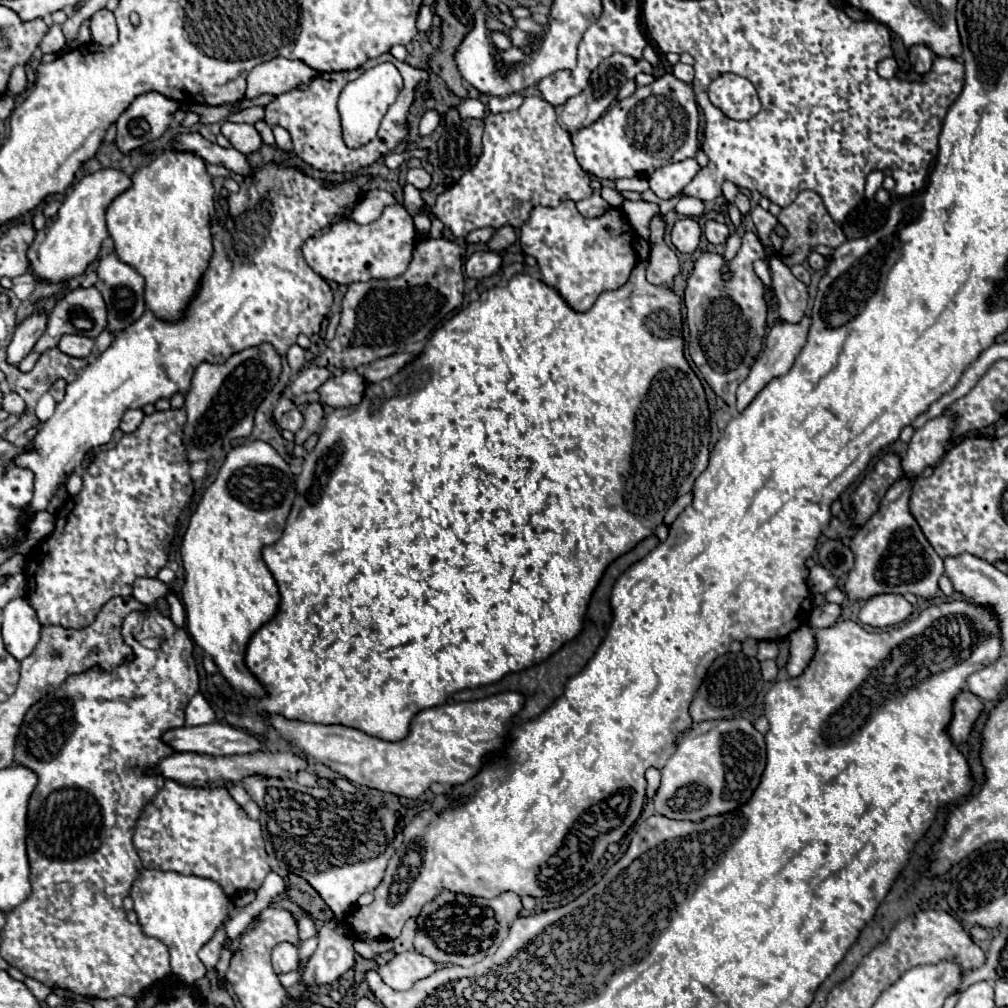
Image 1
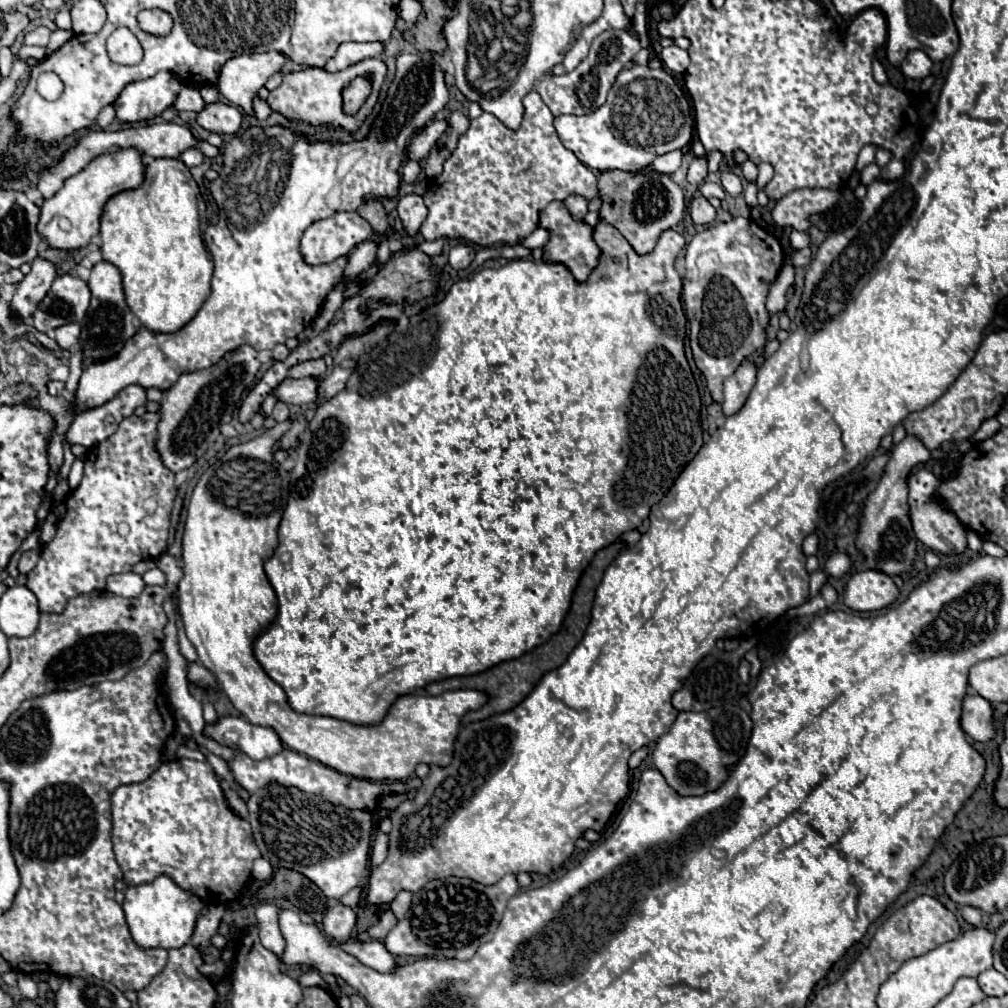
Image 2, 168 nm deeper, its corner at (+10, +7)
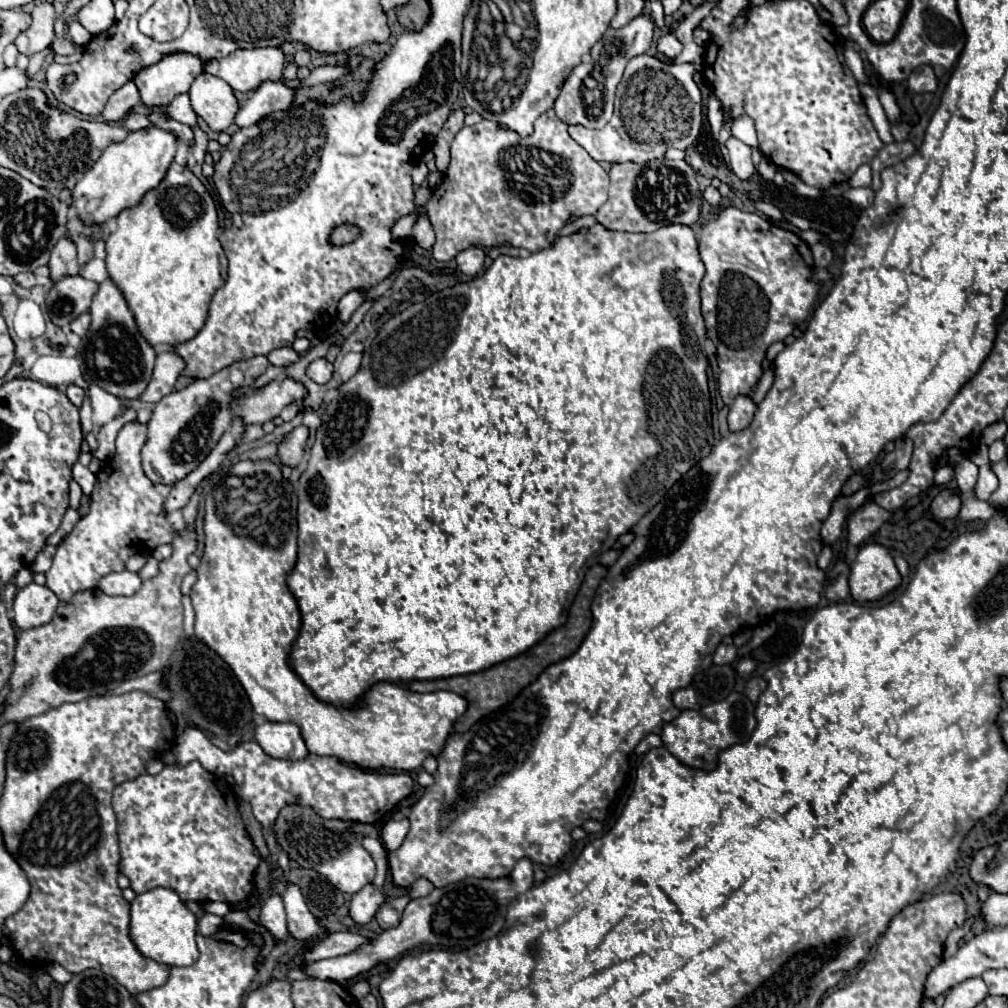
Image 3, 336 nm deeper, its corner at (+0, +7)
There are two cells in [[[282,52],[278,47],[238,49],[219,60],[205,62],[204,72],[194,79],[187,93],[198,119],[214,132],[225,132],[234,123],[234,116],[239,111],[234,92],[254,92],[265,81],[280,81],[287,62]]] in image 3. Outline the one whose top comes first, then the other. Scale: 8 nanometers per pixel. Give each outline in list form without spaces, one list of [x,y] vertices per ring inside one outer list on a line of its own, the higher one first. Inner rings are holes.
[[[278,47],[238,49],[219,60],[205,62],[204,72],[220,77],[232,90],[254,92],[265,81],[280,81],[287,62]]]
[[[203,72],[194,79],[187,95],[189,95],[192,109],[196,112],[198,119],[205,122],[210,130],[221,133],[225,132],[234,123],[234,116],[239,111],[239,102],[234,96],[234,92],[232,87],[226,81],[221,80],[220,77]]]

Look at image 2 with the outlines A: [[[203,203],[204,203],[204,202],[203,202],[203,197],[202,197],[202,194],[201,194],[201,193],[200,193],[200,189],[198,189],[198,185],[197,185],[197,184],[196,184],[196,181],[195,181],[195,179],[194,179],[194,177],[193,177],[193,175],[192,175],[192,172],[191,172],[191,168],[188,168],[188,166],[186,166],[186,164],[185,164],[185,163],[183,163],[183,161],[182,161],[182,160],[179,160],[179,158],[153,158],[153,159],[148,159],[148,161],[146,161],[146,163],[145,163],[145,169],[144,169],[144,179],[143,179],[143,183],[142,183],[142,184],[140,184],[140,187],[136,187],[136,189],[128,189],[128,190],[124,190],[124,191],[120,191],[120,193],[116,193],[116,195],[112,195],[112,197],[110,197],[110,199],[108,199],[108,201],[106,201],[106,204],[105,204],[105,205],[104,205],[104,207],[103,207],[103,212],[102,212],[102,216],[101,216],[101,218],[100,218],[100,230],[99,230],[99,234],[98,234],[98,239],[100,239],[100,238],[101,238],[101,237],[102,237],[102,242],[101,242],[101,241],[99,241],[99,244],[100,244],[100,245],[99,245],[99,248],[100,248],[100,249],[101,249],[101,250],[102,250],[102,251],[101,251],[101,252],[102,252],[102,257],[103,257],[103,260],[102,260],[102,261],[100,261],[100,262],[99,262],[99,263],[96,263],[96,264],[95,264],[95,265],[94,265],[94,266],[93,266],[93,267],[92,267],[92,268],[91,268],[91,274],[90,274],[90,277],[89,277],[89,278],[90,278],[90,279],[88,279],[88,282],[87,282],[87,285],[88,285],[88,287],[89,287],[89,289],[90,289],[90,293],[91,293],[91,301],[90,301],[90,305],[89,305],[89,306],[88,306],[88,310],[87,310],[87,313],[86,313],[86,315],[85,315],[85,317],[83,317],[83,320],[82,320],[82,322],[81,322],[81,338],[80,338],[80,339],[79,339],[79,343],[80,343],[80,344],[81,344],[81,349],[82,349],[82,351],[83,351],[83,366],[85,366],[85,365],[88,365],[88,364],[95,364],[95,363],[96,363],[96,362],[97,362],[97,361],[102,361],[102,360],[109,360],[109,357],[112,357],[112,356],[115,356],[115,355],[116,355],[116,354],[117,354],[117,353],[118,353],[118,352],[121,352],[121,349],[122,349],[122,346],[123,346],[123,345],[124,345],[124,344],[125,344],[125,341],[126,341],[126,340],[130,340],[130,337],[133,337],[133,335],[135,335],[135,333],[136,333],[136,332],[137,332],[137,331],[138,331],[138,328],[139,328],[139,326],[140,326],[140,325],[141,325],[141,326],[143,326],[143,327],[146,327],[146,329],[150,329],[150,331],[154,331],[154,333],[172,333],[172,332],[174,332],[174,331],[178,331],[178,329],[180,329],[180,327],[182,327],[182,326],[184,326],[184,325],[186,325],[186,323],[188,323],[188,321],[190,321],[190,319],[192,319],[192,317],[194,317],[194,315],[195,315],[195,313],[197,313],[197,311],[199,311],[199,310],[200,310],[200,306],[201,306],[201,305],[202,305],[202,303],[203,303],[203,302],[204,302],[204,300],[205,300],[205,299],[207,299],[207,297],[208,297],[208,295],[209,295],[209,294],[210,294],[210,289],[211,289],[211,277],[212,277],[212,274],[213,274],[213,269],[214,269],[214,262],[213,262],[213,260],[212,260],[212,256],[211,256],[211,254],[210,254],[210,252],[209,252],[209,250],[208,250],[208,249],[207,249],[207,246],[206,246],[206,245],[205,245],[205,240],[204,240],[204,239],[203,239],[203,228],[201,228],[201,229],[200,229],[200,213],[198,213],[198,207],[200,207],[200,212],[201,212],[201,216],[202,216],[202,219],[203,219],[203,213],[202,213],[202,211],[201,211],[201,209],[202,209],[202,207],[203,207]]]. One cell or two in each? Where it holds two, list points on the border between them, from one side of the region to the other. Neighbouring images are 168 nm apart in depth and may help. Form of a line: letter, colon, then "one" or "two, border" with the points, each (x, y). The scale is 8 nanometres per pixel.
A: two, border (103, 260), (111, 262), (121, 274), (121, 285), (125, 302), (140, 324)

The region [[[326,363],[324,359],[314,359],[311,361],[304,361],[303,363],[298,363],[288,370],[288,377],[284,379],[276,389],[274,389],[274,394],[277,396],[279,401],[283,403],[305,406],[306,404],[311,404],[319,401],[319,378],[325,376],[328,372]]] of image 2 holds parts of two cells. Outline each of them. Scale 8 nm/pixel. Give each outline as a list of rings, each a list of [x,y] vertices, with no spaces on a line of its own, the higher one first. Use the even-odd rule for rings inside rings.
[[[314,359],[298,363],[288,370],[288,377],[291,379],[301,379],[306,377],[321,378],[328,372],[324,359]]]
[[[306,377],[301,379],[284,379],[276,389],[274,394],[283,403],[305,406],[319,401],[319,378]]]

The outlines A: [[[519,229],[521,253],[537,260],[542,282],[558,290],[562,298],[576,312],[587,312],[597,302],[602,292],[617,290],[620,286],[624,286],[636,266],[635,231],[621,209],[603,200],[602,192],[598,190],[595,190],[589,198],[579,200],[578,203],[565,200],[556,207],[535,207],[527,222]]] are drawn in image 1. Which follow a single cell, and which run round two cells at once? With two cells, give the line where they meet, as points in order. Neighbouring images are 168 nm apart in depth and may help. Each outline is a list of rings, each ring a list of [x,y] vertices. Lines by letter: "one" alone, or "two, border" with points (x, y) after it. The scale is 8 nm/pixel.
A: two, border (576, 203), (575, 206), (585, 217), (597, 217), (608, 209), (617, 208)

